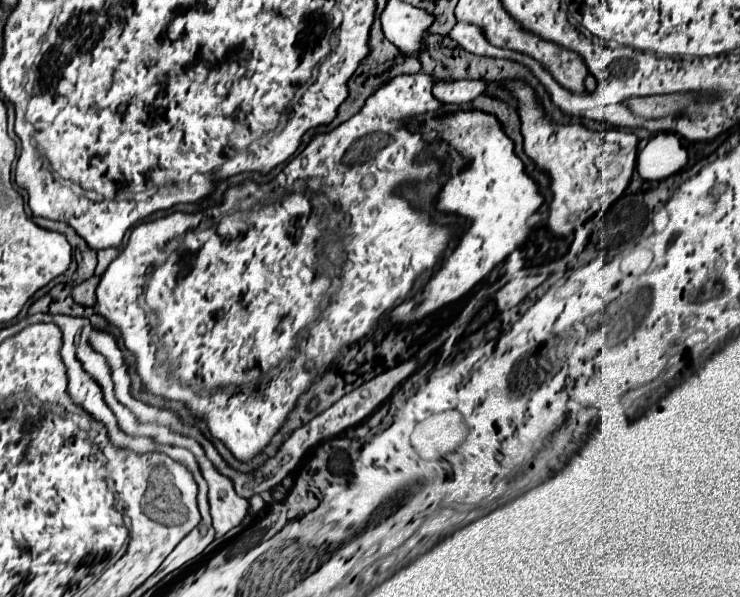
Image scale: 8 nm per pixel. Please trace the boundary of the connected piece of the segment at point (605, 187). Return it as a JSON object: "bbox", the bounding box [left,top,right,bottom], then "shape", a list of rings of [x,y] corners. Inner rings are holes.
{"bbox":[508,82,638,236],"shape":[[[512,82],[508,84],[512,94],[518,98],[518,108],[522,116],[522,136],[524,136],[524,152],[534,160],[538,170],[544,170],[550,176],[550,190],[552,190],[552,204],[548,226],[556,236],[570,234],[576,226],[584,224],[596,212],[607,211],[609,202],[618,200],[626,186],[630,184],[634,166],[636,166],[636,144],[638,138],[630,132],[618,130],[604,130],[592,132],[580,124],[572,126],[558,126],[544,118],[538,112],[536,98],[532,88]],[[606,180],[616,180],[616,196],[606,196],[610,192],[610,184]]]}

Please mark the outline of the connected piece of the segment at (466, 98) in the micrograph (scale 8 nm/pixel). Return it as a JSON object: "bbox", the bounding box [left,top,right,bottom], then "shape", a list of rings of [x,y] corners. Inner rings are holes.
{"bbox":[434,80,484,104],"shape":[[[436,80],[434,84],[434,96],[442,104],[466,104],[476,100],[484,92],[484,84],[478,80],[458,80],[452,84],[444,84]]]}

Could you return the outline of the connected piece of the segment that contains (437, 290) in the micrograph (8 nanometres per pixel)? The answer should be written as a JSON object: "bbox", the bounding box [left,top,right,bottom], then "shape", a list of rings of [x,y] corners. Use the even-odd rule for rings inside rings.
{"bbox":[390,112,542,322],"shape":[[[456,112],[456,114],[445,114],[437,117],[431,117],[424,122],[423,126],[434,128],[442,134],[442,138],[466,160],[470,160],[468,168],[464,172],[460,172],[458,176],[454,176],[452,180],[448,180],[438,196],[438,204],[436,208],[442,212],[454,212],[460,216],[466,216],[470,220],[470,228],[464,232],[464,236],[460,238],[456,250],[452,252],[452,256],[446,258],[444,266],[428,280],[428,284],[424,286],[424,292],[420,298],[416,300],[408,300],[404,304],[398,304],[392,312],[390,318],[394,318],[396,322],[416,322],[422,320],[424,316],[428,316],[430,312],[442,308],[444,304],[450,304],[454,300],[458,300],[460,296],[464,296],[476,282],[480,282],[500,260],[504,260],[510,252],[514,252],[520,244],[524,244],[526,236],[528,236],[528,226],[526,220],[540,208],[542,204],[542,196],[538,194],[538,186],[536,182],[524,172],[522,160],[514,154],[514,144],[512,140],[502,132],[500,122],[492,116],[492,114],[484,114],[484,112]]]}

